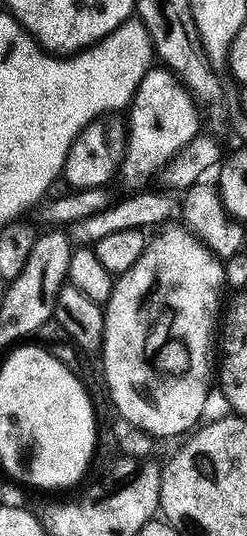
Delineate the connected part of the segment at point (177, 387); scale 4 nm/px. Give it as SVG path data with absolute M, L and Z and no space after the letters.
M186 227L170 228L163 228L163 233L147 244L140 263L136 263L132 271L115 280L114 293L104 306L104 354L110 397L115 407L122 412L122 421L127 426L142 430L154 439L178 437L186 432L189 434L197 430L205 418L206 404L212 397L210 352L216 349L216 330L223 308L222 287L224 289L227 284L223 262L203 240L199 240Z

